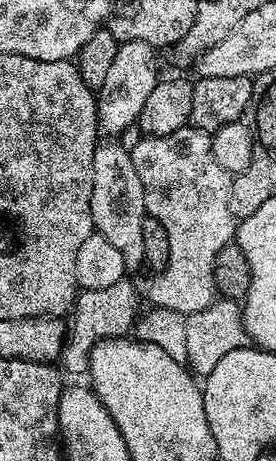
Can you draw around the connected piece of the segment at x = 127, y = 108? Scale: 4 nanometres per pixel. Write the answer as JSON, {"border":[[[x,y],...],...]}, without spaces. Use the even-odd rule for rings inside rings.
{"border":[[[138,40],[122,41],[116,50],[114,62],[110,65],[103,86],[97,90],[97,126],[100,133],[123,133],[136,125],[137,118],[146,104],[151,90],[155,90],[159,73],[157,73],[157,56],[153,45]]]}

